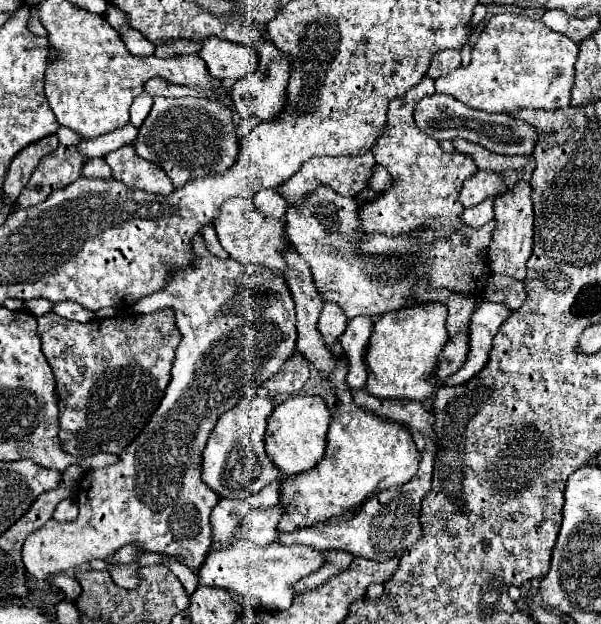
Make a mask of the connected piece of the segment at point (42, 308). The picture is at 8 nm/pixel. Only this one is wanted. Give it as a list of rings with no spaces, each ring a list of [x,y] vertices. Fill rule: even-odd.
[[[33,299],[24,302],[25,309],[33,316],[39,317],[50,312],[54,303],[46,299]]]

